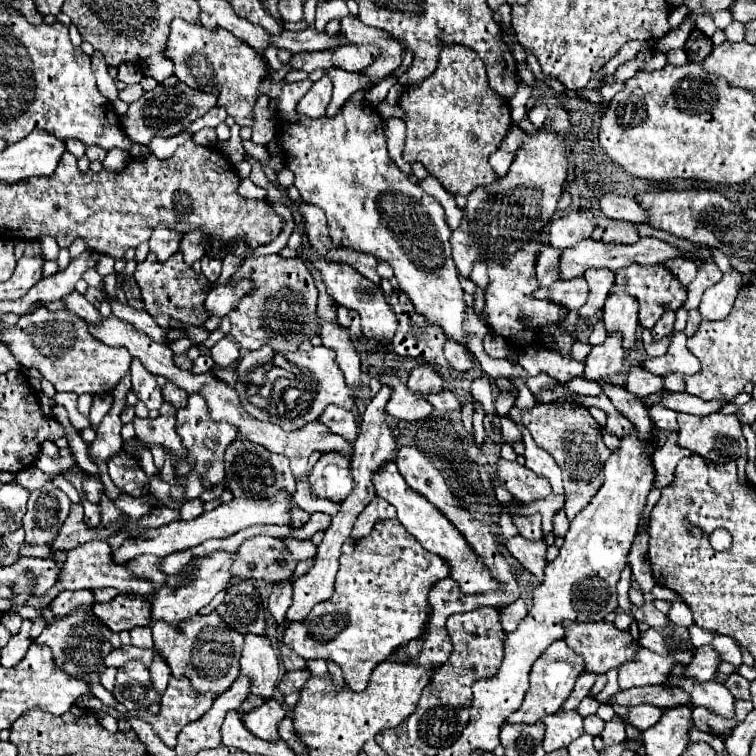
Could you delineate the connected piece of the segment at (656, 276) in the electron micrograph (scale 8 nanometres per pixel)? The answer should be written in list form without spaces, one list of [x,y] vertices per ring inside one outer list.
[[[631,264],[627,268],[621,268],[617,272],[613,288],[623,288],[627,294],[637,298],[637,302],[639,302],[639,324],[641,324],[641,328],[647,328],[647,330],[651,330],[655,326],[655,322],[661,318],[661,314],[665,310],[673,310],[673,312],[679,310],[683,300],[687,298],[685,286],[679,284],[679,280],[675,280],[675,276],[671,276],[671,272],[667,272],[667,268],[663,268],[663,264],[653,264],[653,266]]]

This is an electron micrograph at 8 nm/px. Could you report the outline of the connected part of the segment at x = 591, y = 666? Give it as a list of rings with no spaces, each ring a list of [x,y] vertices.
[[[565,622],[565,642],[567,646],[583,656],[585,660],[585,668],[589,672],[597,672],[597,674],[605,674],[609,668],[621,666],[623,662],[631,662],[635,660],[635,652],[637,652],[637,644],[633,642],[629,632],[621,632],[615,628],[615,624],[611,622]]]

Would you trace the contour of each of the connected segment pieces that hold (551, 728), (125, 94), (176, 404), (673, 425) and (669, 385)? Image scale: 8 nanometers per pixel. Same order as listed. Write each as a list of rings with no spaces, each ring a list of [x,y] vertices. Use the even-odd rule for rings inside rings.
[[[555,712],[543,720],[545,752],[555,752],[559,748],[567,748],[577,736],[583,734],[583,718],[579,712]]]
[[[135,84],[135,86],[127,86],[127,88],[119,90],[119,100],[123,100],[123,102],[131,104],[131,102],[135,102],[141,94],[143,94],[143,90],[141,90],[141,86],[139,86],[139,84]]]
[[[171,382],[165,384],[165,388],[163,388],[163,398],[165,398],[175,410],[187,406],[187,394],[185,394],[181,388],[177,388],[175,384],[171,384]]]
[[[653,404],[651,408],[647,408],[647,412],[649,412],[653,424],[659,430],[669,430],[669,432],[679,430],[679,426],[677,426],[677,412],[675,410],[669,410],[669,408],[661,406],[661,404]]]
[[[667,374],[665,378],[665,388],[671,392],[685,392],[685,378],[681,374]]]

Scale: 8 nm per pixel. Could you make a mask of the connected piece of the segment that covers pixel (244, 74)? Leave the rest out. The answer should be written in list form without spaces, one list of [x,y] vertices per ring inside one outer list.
[[[177,18],[171,22],[165,56],[175,62],[175,76],[181,82],[191,88],[205,88],[205,84],[215,86],[219,90],[217,104],[225,106],[229,116],[233,116],[239,126],[253,126],[253,108],[259,98],[259,86],[269,74],[265,56],[255,52],[255,48],[243,44],[227,30],[209,32],[207,28],[187,24],[185,20]]]

